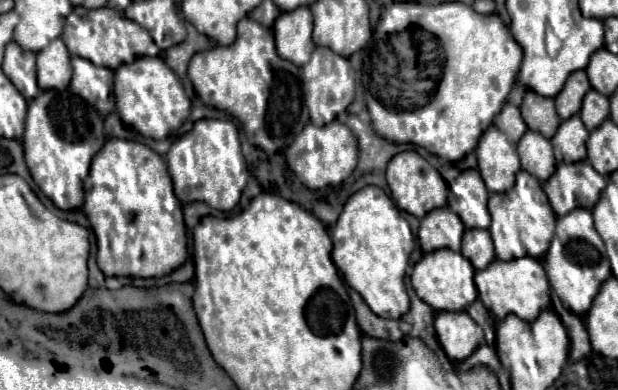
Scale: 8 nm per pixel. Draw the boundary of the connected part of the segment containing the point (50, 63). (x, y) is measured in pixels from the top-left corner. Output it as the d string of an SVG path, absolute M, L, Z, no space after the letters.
M56 39L38 53L38 85L40 89L66 89L70 79L70 53L64 41Z

